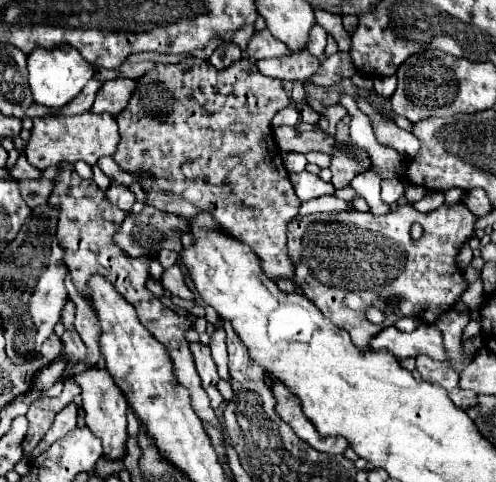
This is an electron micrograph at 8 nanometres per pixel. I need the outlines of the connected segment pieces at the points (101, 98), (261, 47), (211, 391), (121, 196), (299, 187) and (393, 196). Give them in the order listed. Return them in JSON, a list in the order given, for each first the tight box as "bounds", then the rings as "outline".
[{"bounds":[90,78,134,114],"outline":[[[130,78],[108,80],[98,90],[90,112],[94,112],[94,114],[102,114],[102,112],[118,114],[128,104],[132,92],[134,92],[134,82]]]},{"bounds":[248,30,290,58],"outline":[[[268,30],[256,32],[252,40],[248,42],[248,56],[250,58],[274,58],[274,56],[286,56],[290,54],[288,46],[284,42],[278,42]]]},{"bounds":[190,342,224,408],"outline":[[[190,342],[190,350],[194,354],[194,362],[196,362],[196,370],[198,370],[198,376],[202,380],[202,386],[204,386],[206,394],[210,396],[210,406],[218,408],[224,398],[216,390],[218,372],[216,372],[216,362],[212,360],[210,348],[206,344],[202,344],[202,342]]]},{"bounds":[104,182,134,212],"outline":[[[112,182],[104,194],[106,194],[106,198],[108,198],[110,204],[118,206],[118,208],[124,210],[124,212],[130,212],[130,208],[132,208],[132,204],[134,204],[134,194],[128,190],[126,184],[116,184],[116,182]]]},{"bounds":[290,170,334,202],"outline":[[[304,170],[304,172],[298,172],[298,174],[290,174],[290,182],[292,182],[292,186],[294,186],[296,196],[298,196],[302,202],[334,192],[334,186],[332,186],[332,184],[322,182],[316,174],[310,174],[310,172],[306,172],[306,170]]]},{"bounds":[382,180,404,202],"outline":[[[382,180],[382,200],[396,202],[404,194],[404,186],[400,180]]]}]

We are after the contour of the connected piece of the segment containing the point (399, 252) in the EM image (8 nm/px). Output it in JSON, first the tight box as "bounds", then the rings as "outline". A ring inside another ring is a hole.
{"bounds":[288,204,476,350],"outline":[[[410,204],[398,206],[396,210],[390,210],[382,216],[372,216],[370,212],[358,212],[358,210],[346,210],[346,212],[326,212],[326,214],[308,214],[308,216],[296,216],[288,222],[288,254],[294,262],[294,278],[302,294],[306,294],[326,318],[330,318],[340,328],[348,330],[352,336],[352,342],[368,350],[370,338],[378,334],[382,328],[393,325],[402,316],[414,316],[420,322],[434,324],[442,312],[452,308],[462,292],[466,290],[464,278],[460,268],[456,266],[456,254],[460,246],[474,236],[474,222],[476,216],[462,204],[454,206],[440,206],[434,212],[420,214]],[[418,222],[424,228],[422,240],[416,244],[410,240],[410,226]],[[388,296],[398,296],[400,304],[394,312],[388,312],[394,316],[394,320],[386,315],[386,321],[382,324],[374,324],[366,318],[366,310],[370,306],[384,310],[384,300]]]}

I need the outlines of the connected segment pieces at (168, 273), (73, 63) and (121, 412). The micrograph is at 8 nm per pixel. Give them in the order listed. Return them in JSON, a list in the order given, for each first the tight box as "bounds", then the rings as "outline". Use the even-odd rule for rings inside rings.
[{"bounds":[162,264,194,300],"outline":[[[174,264],[172,268],[164,270],[162,274],[162,286],[172,294],[172,296],[178,296],[182,300],[194,300],[194,294],[190,292],[190,288],[186,286],[186,280],[184,280],[184,272],[178,264]]]},{"bounds":[28,46,94,108],"outline":[[[58,46],[54,50],[32,50],[28,54],[28,82],[34,102],[50,108],[60,108],[74,100],[92,78],[94,68],[72,46]]]},{"bounds":[72,368,128,460],"outline":[[[104,368],[98,370],[84,370],[80,374],[74,374],[72,380],[80,386],[80,398],[82,398],[82,408],[86,412],[84,420],[86,426],[90,428],[92,434],[96,434],[102,440],[104,446],[104,456],[110,460],[120,460],[126,454],[126,408],[128,402],[124,394],[118,390],[114,380]]]}]

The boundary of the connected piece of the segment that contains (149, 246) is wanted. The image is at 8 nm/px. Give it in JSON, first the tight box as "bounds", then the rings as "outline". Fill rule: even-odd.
{"bounds":[114,208,186,258],"outline":[[[144,208],[142,212],[148,212],[148,220],[146,220],[146,228],[142,228],[138,216],[128,214],[124,224],[116,230],[114,234],[114,242],[118,242],[118,246],[132,258],[140,258],[140,256],[156,256],[162,248],[180,252],[180,238],[172,232],[174,228],[186,230],[186,220],[178,218],[176,214],[162,214],[162,224],[160,224],[160,216],[158,210],[154,208]]]}

